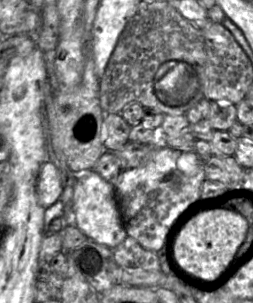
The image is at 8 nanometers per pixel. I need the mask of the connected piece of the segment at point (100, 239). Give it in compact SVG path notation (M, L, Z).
M94 170L76 173L72 210L75 215L75 225L98 244L110 249L119 246L127 237L124 222L118 207L115 186L103 179Z

